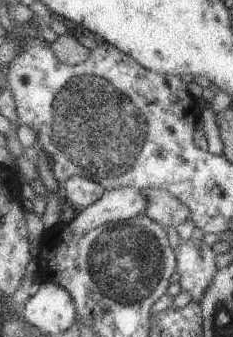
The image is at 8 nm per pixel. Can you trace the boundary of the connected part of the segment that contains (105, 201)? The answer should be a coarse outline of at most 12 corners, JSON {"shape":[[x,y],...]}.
{"shape":[[128,186],[107,190],[66,224],[80,237],[143,214],[147,198]]}

